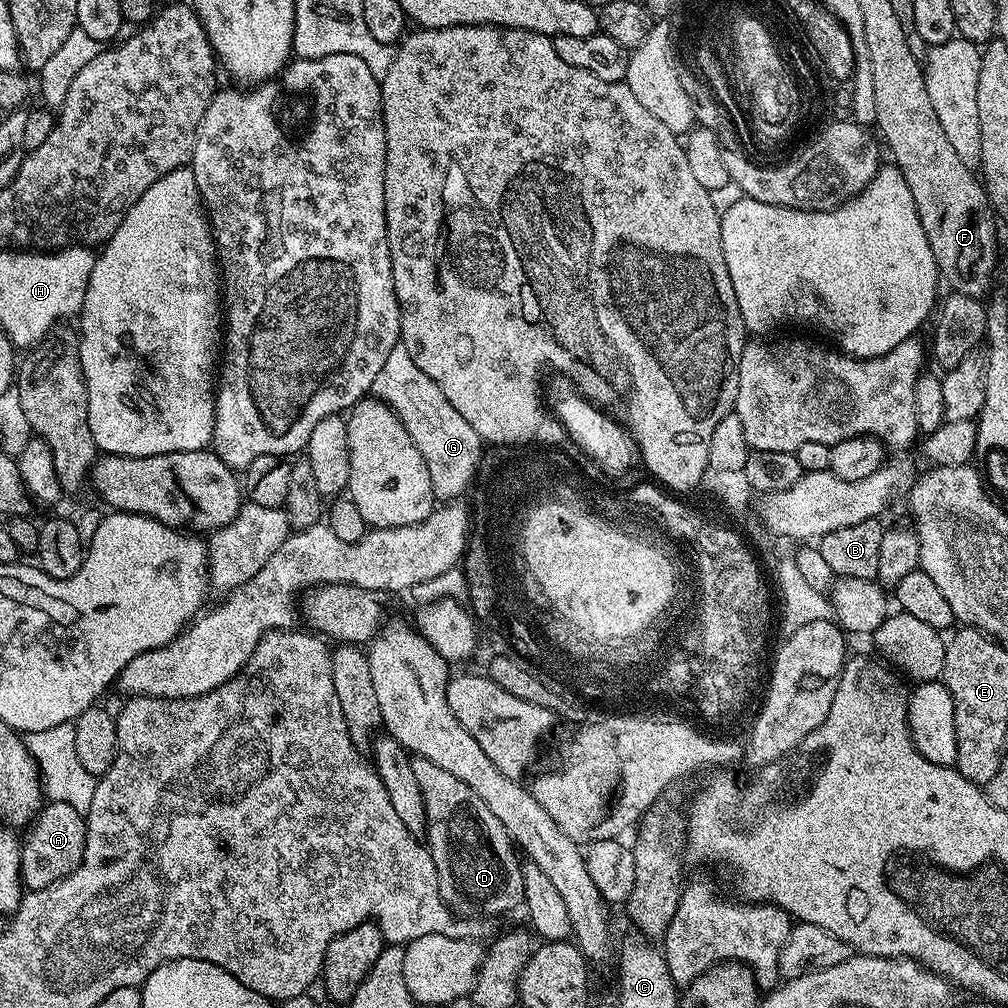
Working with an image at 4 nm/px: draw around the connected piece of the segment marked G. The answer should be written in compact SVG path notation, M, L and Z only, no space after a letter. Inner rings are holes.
M398 343L394 350L390 350L390 358L386 358L382 370L378 370L378 378L374 378L371 395L391 406L406 426L414 446L418 446L418 454L426 458L433 493L467 493L473 487L482 455L480 436L470 422L466 422L466 418L446 402L446 394L438 390L433 380L426 378L426 374L414 366L414 358L410 358L410 350L406 350L404 344Z

